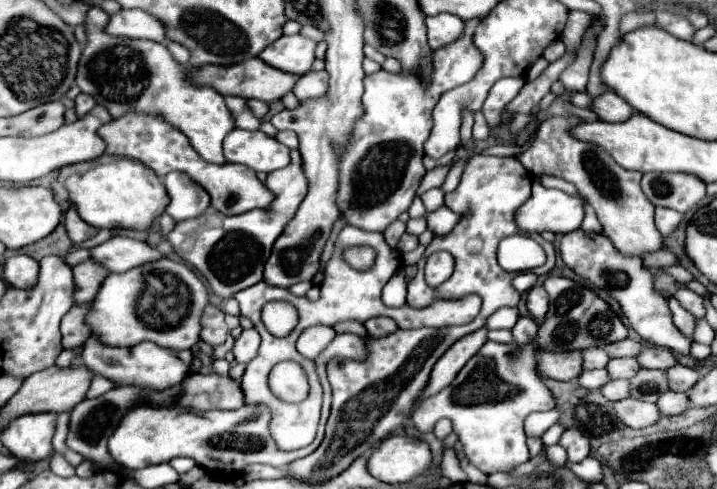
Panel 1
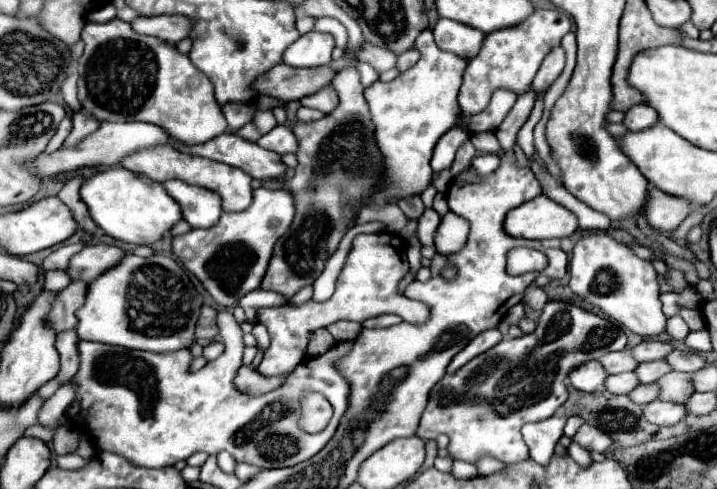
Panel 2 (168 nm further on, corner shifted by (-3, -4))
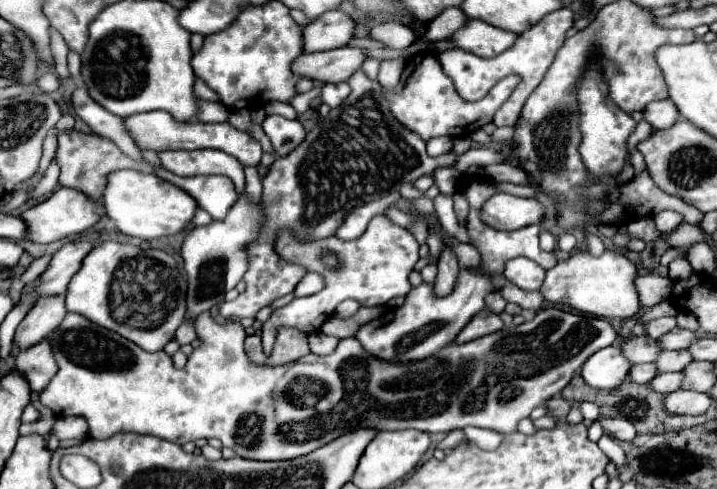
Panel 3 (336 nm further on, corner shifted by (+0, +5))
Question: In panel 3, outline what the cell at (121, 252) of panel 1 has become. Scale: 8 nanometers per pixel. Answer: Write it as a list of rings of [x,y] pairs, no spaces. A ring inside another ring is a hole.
[[[74,242],[74,244],[66,244],[64,248],[60,248],[52,256],[46,272],[40,276],[40,286],[36,288],[34,302],[42,296],[64,294],[68,288],[68,282],[80,270],[82,260],[92,250],[92,246],[94,244],[90,244],[90,242]]]

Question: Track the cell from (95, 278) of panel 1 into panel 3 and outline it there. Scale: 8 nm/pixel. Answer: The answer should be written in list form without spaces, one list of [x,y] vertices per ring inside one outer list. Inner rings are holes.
[[[64,296],[40,298],[38,304],[18,324],[14,334],[14,344],[20,350],[32,348],[40,340],[44,340],[46,334],[52,332],[52,328],[56,328],[56,324],[60,324],[60,320],[64,318],[64,312],[66,312]]]

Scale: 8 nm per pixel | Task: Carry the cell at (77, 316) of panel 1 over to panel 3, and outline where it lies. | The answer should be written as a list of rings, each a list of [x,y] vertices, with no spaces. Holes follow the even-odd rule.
[[[48,340],[28,348],[28,352],[20,352],[16,356],[16,372],[28,378],[28,386],[34,392],[40,392],[50,378],[56,374],[56,360],[52,356],[52,346]]]

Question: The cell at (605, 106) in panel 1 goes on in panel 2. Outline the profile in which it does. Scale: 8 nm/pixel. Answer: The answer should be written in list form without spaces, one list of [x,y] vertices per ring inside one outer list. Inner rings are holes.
[[[641,103],[641,105],[633,105],[627,113],[625,113],[625,119],[623,119],[623,125],[631,131],[641,131],[641,129],[647,129],[651,127],[653,123],[657,123],[657,113],[655,109],[651,109],[649,105]]]

